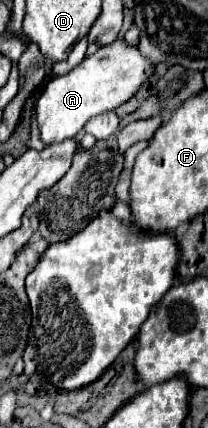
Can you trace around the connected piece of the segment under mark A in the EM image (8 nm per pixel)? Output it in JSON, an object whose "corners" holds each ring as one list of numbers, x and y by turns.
{"corners":[[115,39,113,43,101,47,95,55,85,57,83,63,79,63,67,75,51,79,43,89,35,107,41,141,61,143,63,139,75,137,91,117,97,117,99,113,105,111,113,111,115,107,131,99,139,89,139,85,153,71,155,65,145,57,141,57,137,47,127,47,123,39]]}

